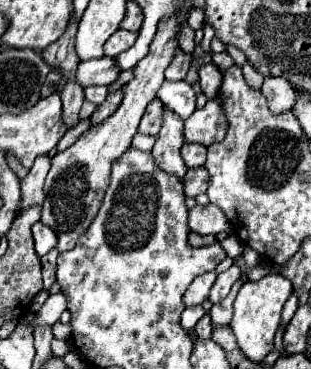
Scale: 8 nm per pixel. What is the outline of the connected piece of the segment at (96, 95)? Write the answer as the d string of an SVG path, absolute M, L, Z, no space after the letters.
M86 87L84 89L84 97L86 97L86 101L90 101L90 103L94 103L94 105L100 105L104 99L106 99L106 95L108 95L108 87Z

